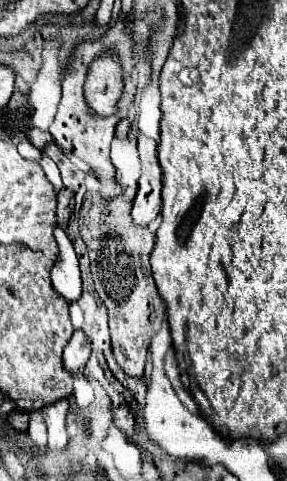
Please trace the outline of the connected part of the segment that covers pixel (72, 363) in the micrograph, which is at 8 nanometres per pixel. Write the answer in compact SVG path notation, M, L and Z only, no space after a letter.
M75 331L71 335L71 341L65 347L65 353L63 353L67 371L77 375L85 367L89 355L91 355L91 339L83 331Z

